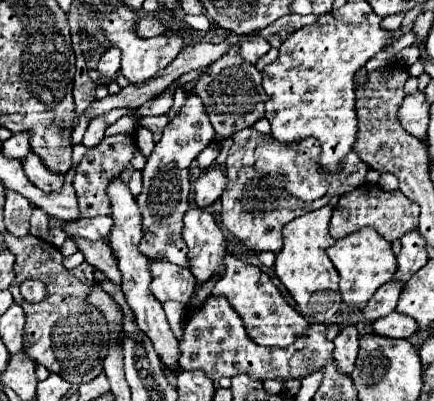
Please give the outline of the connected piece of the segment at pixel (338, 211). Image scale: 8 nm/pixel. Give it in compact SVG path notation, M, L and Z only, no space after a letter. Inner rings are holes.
M362 184L358 188L354 188L352 192L346 192L344 196L340 196L334 212L332 212L332 220L330 220L330 236L332 238L342 238L350 232L356 232L364 226L372 226L378 230L378 234L382 234L388 242L394 242L398 238L402 238L404 234L412 232L414 228L418 228L418 204L410 202L406 196L400 194L400 190L394 192L386 192L382 190L378 184Z

